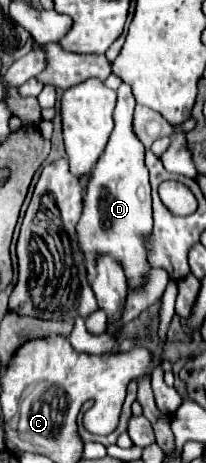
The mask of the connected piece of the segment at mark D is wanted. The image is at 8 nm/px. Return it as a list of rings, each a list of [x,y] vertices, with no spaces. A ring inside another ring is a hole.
[[[121,84],[117,90],[117,104],[113,110],[113,134],[109,138],[109,144],[97,162],[93,176],[87,184],[87,196],[83,204],[83,216],[77,224],[79,242],[83,246],[85,258],[87,258],[87,270],[95,274],[95,254],[111,254],[115,256],[121,266],[125,268],[129,286],[141,286],[143,276],[149,270],[147,252],[143,246],[143,238],[151,226],[151,186],[149,186],[149,172],[145,168],[143,156],[145,146],[135,138],[131,130],[131,116],[133,116],[135,100],[129,84]]]

